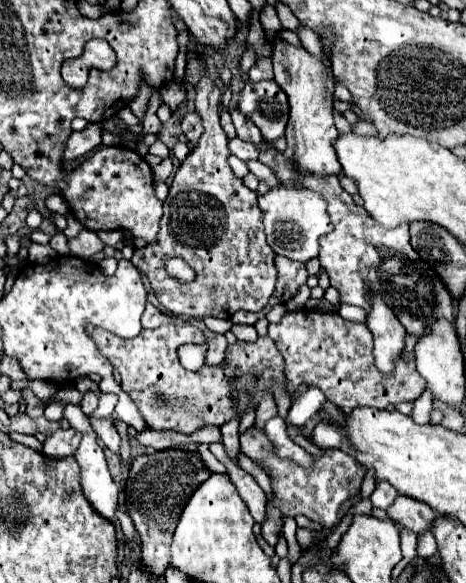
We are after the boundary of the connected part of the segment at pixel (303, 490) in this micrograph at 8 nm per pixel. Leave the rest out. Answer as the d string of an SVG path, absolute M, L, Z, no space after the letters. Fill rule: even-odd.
M250 427L246 433L240 435L240 447L250 459L262 461L270 469L274 501L268 503L268 517L262 525L262 537L270 547L276 547L278 527L282 525L284 517L304 515L316 521L322 529L334 527L340 521L342 505L360 493L360 485L366 475L366 471L362 471L362 465L344 451L324 451L324 457L316 459L314 471L306 475L302 467L294 467L294 463L282 463L282 459L274 459L274 455L270 455L270 443L266 435L262 435L262 431L254 427Z

